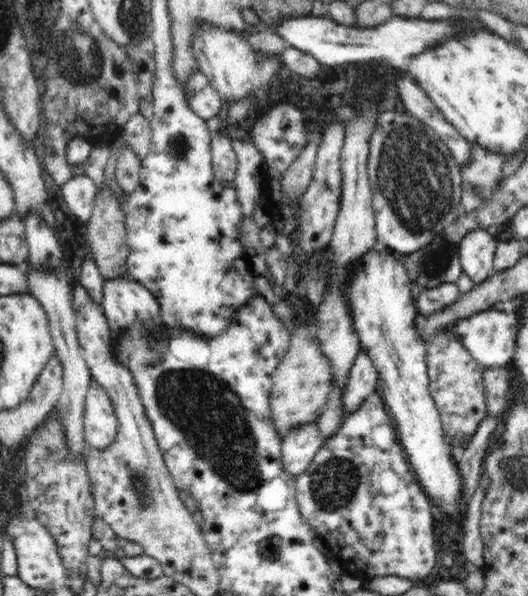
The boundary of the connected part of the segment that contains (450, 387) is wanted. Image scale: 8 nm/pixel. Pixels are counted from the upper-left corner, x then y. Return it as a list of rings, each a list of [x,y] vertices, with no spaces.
[[[450,329],[440,330],[427,342],[426,360],[430,393],[440,414],[441,427],[464,450],[477,432],[478,424],[487,418],[487,395],[483,382],[486,368],[472,358],[470,352]]]

